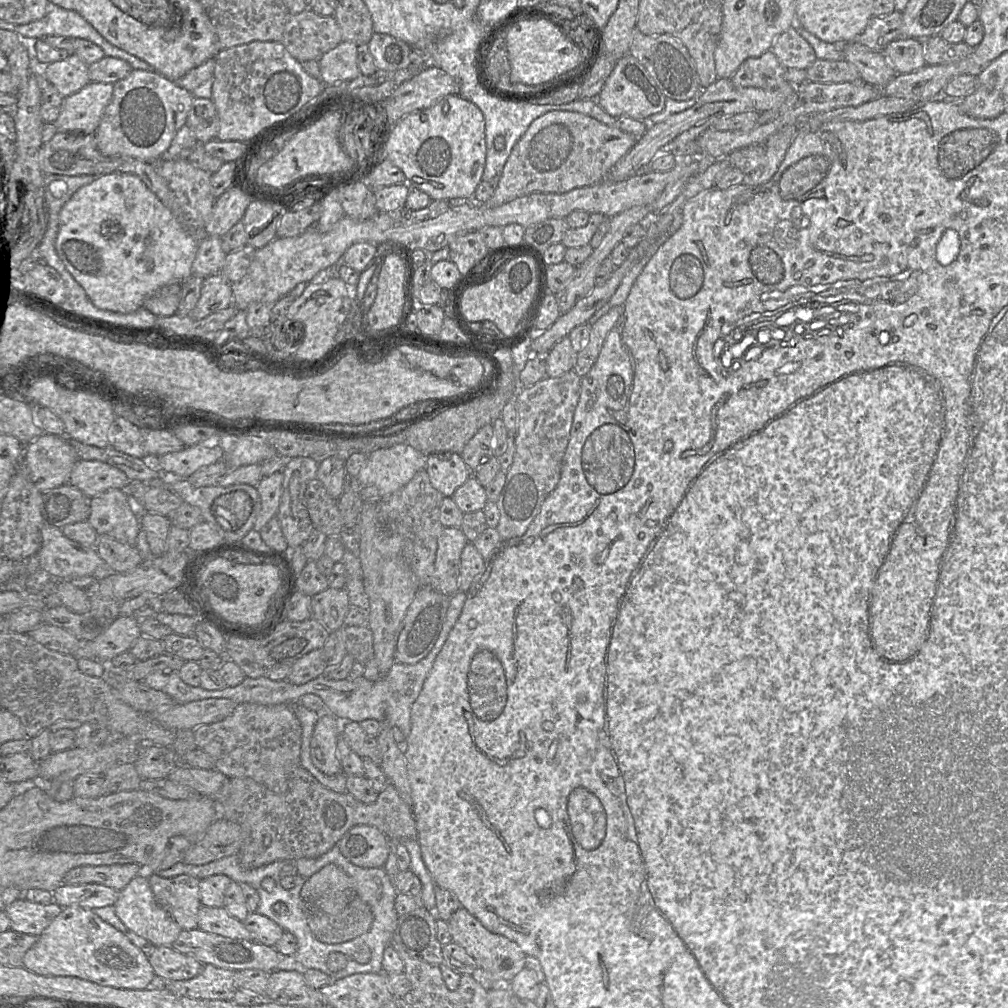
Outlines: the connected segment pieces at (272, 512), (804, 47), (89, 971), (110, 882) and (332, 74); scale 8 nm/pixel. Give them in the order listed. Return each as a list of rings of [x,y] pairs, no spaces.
[[[278,471],[263,477],[256,488],[260,496],[261,508],[253,529],[259,532],[278,512],[283,493],[283,472]]]
[[[796,26],[781,33],[773,42],[770,51],[786,69],[809,68],[817,59],[811,45],[798,33]]]
[[[79,905],[62,909],[25,953],[23,967],[38,975],[74,976],[115,988],[138,990],[156,984],[156,975],[148,956],[92,909]]]
[[[136,863],[79,866],[69,870],[63,878],[68,884],[98,883],[121,891],[143,869]]]
[[[347,41],[326,52],[318,61],[323,84],[332,86],[357,78],[361,74],[357,55],[358,46]]]

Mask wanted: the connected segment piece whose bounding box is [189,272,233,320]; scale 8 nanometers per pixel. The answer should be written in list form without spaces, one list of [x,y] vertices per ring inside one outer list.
[[[219,272],[204,278],[200,298],[190,316],[200,320],[233,304],[232,284]]]

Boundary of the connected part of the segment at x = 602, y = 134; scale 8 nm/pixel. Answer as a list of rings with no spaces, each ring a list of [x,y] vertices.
[[[549,111],[535,119],[514,145],[491,199],[478,204],[497,207],[534,192],[561,194],[598,184],[638,138],[582,113]]]

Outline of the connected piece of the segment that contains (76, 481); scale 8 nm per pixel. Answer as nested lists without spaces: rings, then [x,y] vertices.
[[[78,460],[68,479],[68,484],[92,498],[109,489],[126,489],[130,480],[116,467],[101,461]]]

